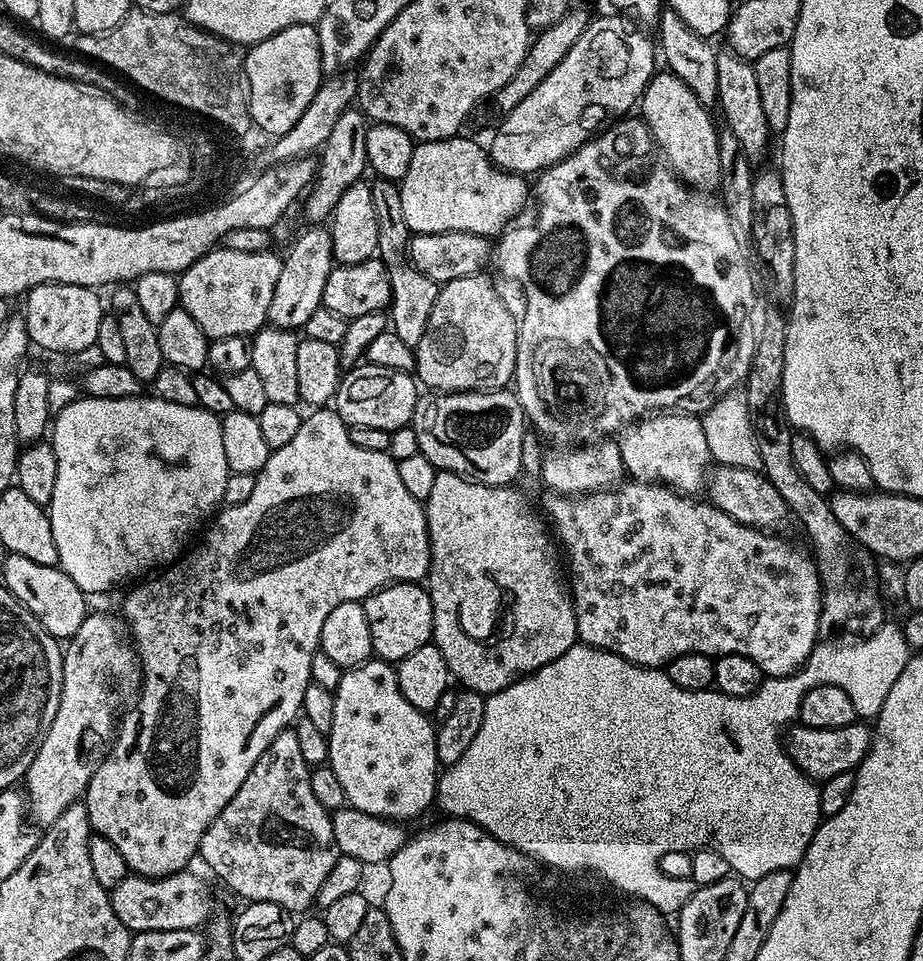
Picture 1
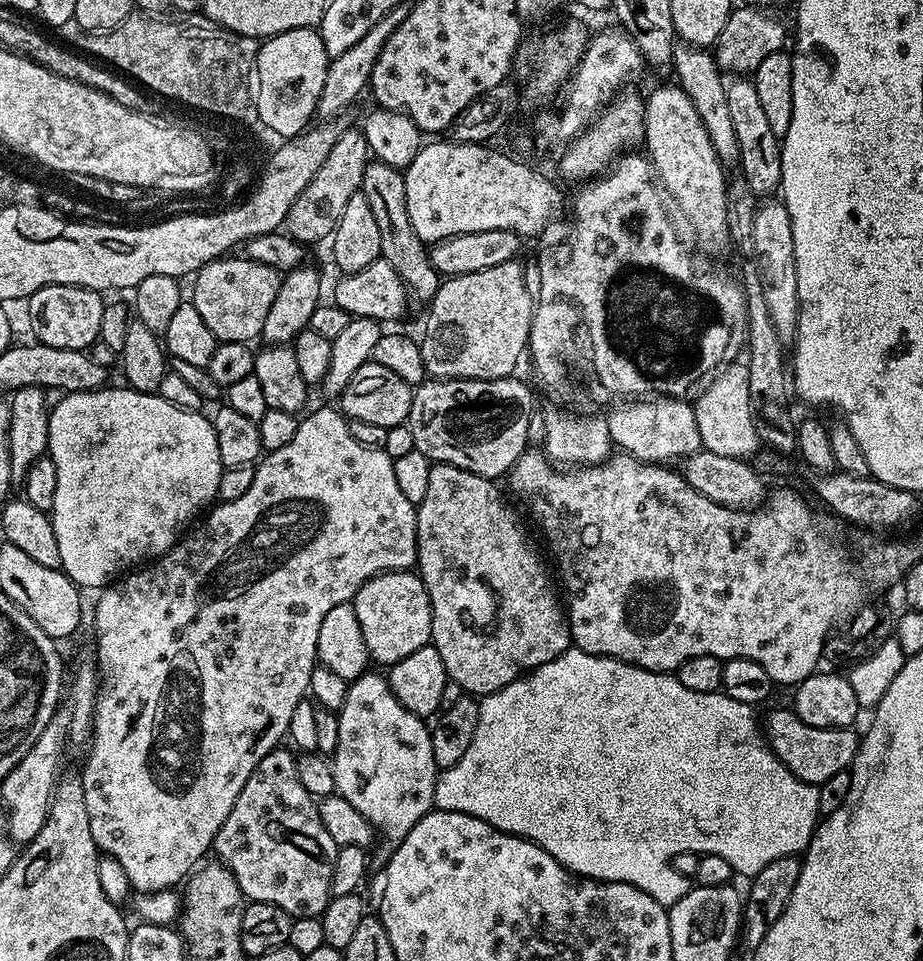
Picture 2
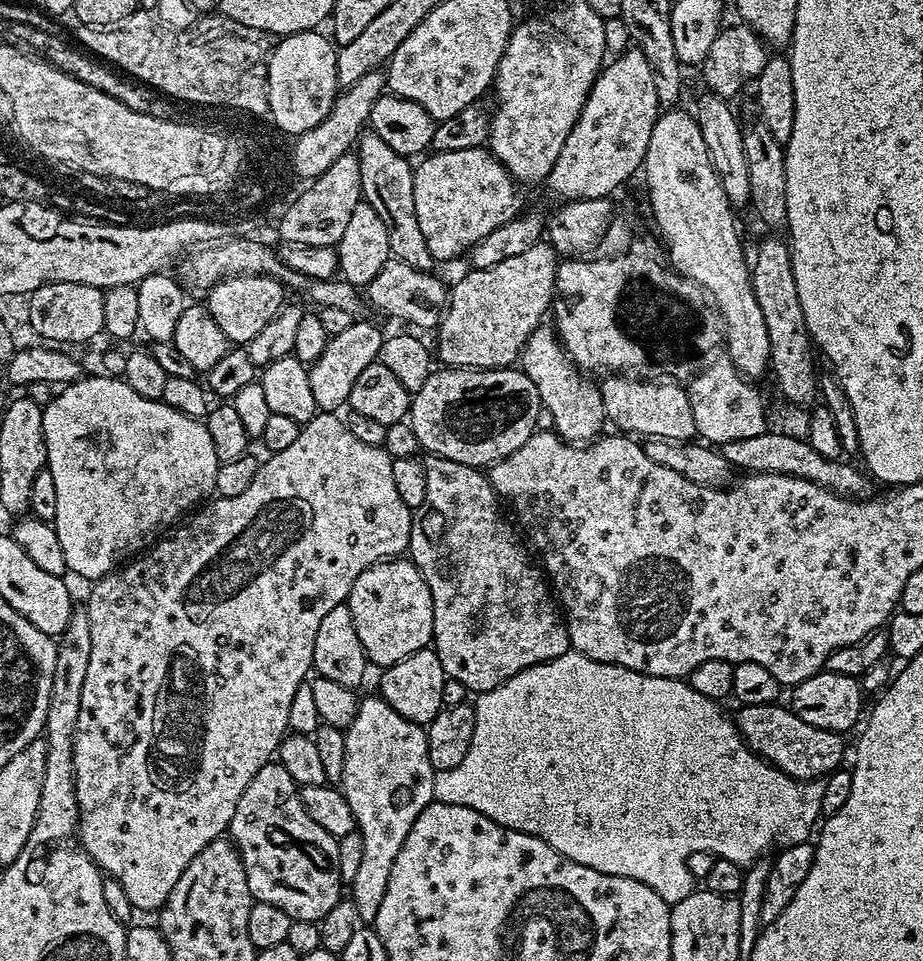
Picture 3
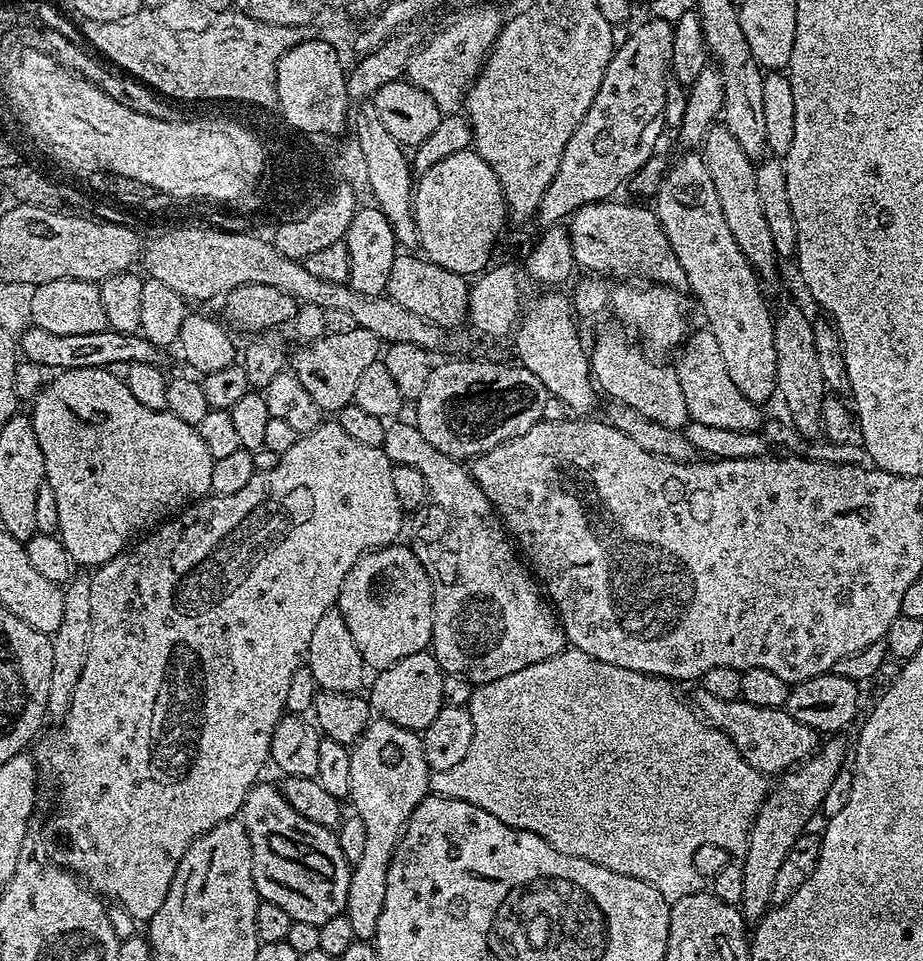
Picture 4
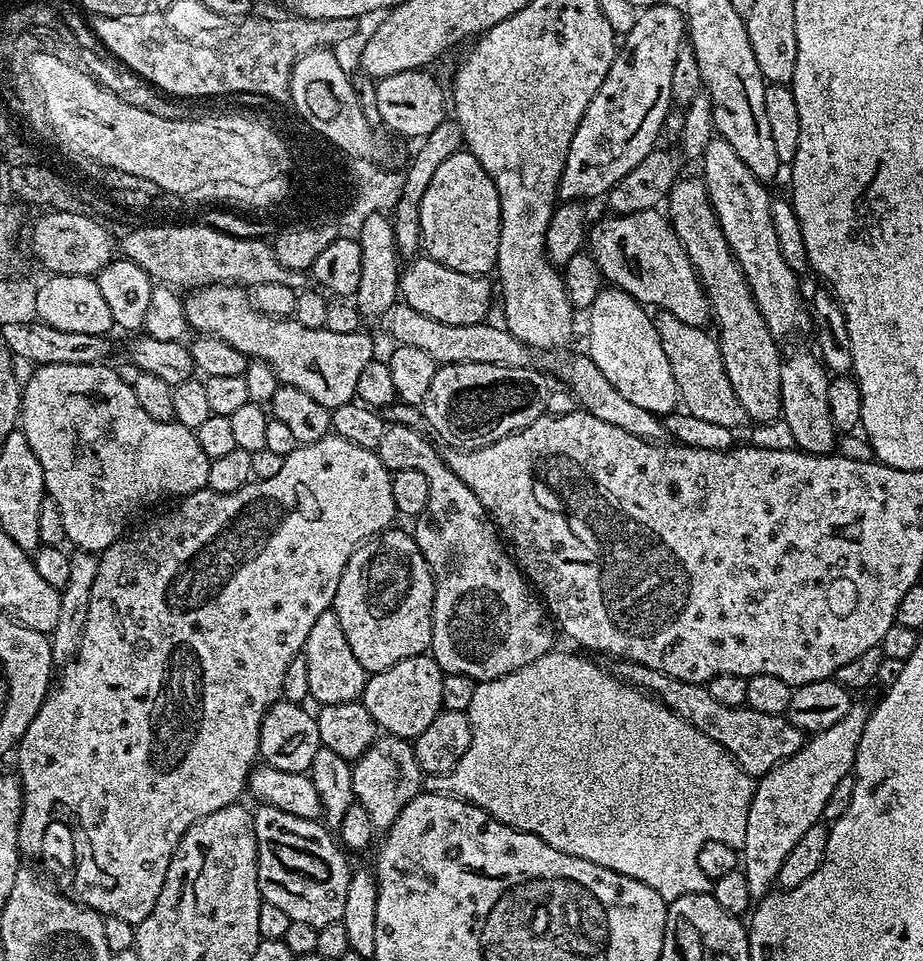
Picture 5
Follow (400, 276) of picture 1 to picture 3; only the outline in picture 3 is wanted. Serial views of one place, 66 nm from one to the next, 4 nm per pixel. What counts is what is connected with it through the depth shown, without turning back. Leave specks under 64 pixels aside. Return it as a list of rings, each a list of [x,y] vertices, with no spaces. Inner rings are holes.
[[[371,130],[361,131],[355,154],[360,163],[360,195],[363,203],[374,206],[378,218],[382,218],[386,234],[390,238],[392,256],[418,270],[432,272],[434,261],[430,254],[430,246],[426,246],[426,238],[418,226],[418,214],[414,214],[414,168],[409,157],[399,156],[394,150],[390,150],[390,146],[386,146],[386,142],[382,142],[382,138],[378,138],[378,134]]]

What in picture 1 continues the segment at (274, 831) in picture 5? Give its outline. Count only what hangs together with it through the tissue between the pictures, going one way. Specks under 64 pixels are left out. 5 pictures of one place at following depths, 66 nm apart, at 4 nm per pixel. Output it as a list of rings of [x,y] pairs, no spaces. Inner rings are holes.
[[[294,730],[280,732],[278,738],[266,746],[262,758],[254,762],[254,770],[250,770],[246,782],[238,786],[238,794],[226,802],[218,818],[214,818],[202,834],[199,859],[204,859],[205,866],[230,891],[237,892],[241,901],[274,902],[293,914],[307,913],[315,905],[318,890],[322,890],[326,874],[334,870],[338,853],[331,815],[322,802],[314,798],[314,790],[310,790],[311,777],[310,767],[302,758],[298,734]]]

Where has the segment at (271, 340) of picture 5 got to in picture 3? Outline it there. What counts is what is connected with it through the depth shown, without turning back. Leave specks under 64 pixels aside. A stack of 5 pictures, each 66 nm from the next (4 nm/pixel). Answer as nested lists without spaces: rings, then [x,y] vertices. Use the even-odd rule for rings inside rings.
[[[357,319],[349,328],[342,330],[342,334],[329,339],[326,350],[322,350],[319,358],[308,368],[310,390],[314,390],[314,402],[319,411],[336,412],[347,405],[350,389],[354,387],[358,374],[362,374],[366,366],[377,363],[384,338],[383,331],[379,332],[374,325]]]

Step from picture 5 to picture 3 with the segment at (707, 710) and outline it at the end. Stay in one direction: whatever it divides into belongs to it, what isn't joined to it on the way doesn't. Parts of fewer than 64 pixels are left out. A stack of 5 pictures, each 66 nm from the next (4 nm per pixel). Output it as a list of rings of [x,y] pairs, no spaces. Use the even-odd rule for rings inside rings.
[[[780,702],[762,706],[745,704],[739,709],[740,713],[735,713],[736,729],[744,735],[748,749],[755,756],[762,757],[778,771],[801,782],[819,781],[845,763],[845,737],[841,733],[818,730],[810,726],[810,722],[802,722],[802,718],[798,718],[791,707],[784,705],[783,708],[782,705]]]

